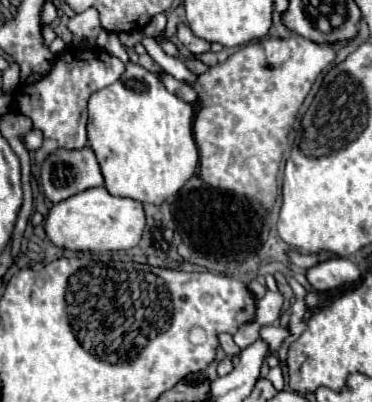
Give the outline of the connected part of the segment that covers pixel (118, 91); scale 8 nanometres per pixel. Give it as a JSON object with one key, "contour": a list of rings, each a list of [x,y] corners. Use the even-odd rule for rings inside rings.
{"contour":[[[102,30],[98,34],[96,44],[100,50],[106,50],[108,54],[118,56],[126,66],[126,72],[120,76],[118,82],[94,92],[88,102],[88,144],[100,162],[100,168],[106,180],[104,186],[108,188],[112,196],[126,196],[142,204],[160,206],[162,202],[172,198],[196,174],[198,148],[196,148],[194,132],[192,132],[194,108],[182,102],[178,96],[170,94],[156,74],[148,72],[140,64],[134,64],[128,58],[124,46],[120,44],[114,32]]]}

